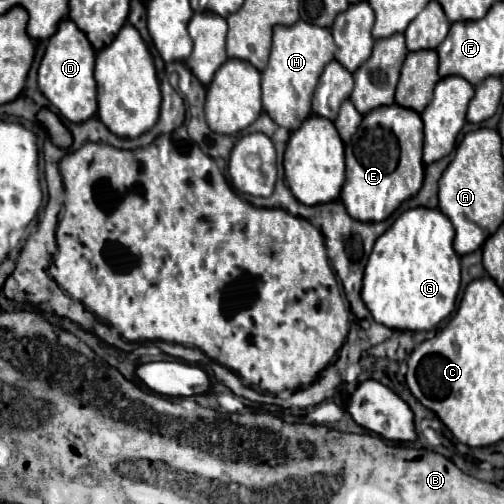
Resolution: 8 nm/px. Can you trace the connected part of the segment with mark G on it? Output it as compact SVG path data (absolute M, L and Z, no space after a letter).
M413 208L379 236L365 266L361 298L375 322L391 330L433 330L455 310L461 282L459 256L453 250L455 230L441 210Z

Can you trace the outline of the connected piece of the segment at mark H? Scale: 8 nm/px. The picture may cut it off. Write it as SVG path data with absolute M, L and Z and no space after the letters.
M303 20L293 26L277 26L273 28L273 48L269 56L269 64L261 74L263 88L263 110L271 116L271 120L289 132L297 130L303 120L311 114L311 98L317 86L317 80L323 68L333 60L337 46L333 42L331 30L315 24L307 24Z

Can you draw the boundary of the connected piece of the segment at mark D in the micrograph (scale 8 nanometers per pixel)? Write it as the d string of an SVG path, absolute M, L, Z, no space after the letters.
M65 18L47 42L47 50L39 66L39 90L69 122L85 122L97 112L97 84L93 78L93 68L93 46L89 44L87 36L73 24L73 20Z

